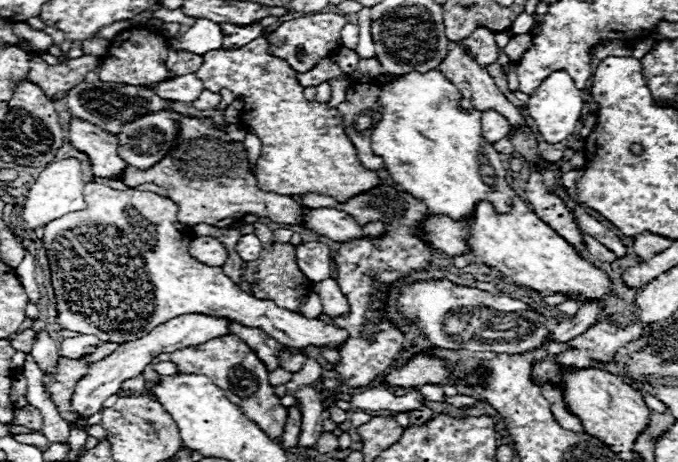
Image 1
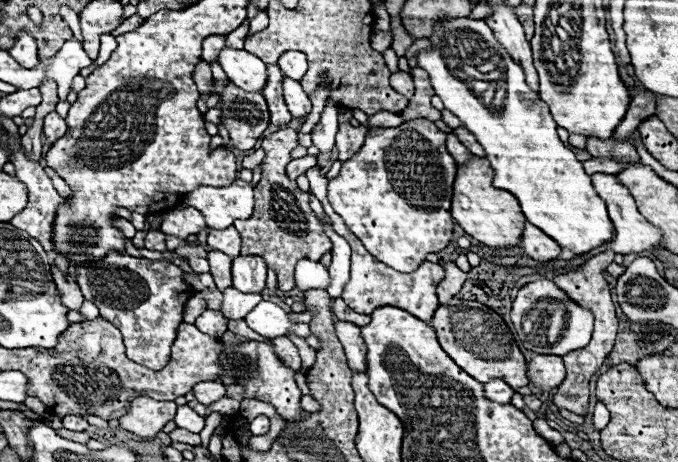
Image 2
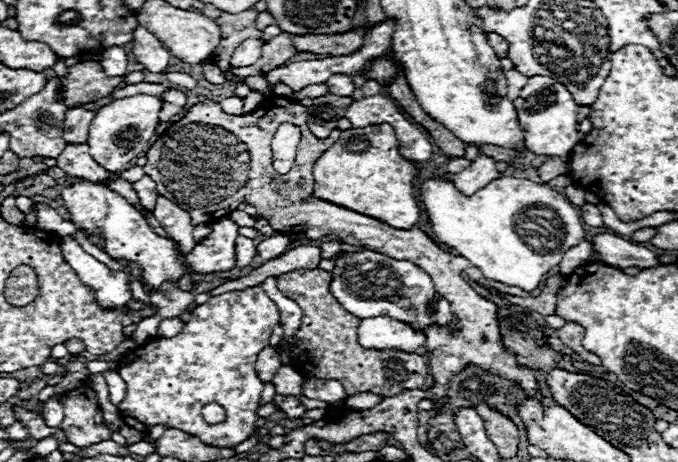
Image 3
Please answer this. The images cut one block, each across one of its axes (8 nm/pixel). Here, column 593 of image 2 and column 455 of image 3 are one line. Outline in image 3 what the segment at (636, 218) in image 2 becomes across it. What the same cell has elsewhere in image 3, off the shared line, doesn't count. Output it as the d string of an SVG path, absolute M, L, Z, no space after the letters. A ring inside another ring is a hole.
M478 152L476 160L460 174L454 174L452 180L456 182L456 188L462 192L462 194L474 194L480 186L486 186L488 182L492 182L494 178L498 178L498 170L496 170L496 162Z

